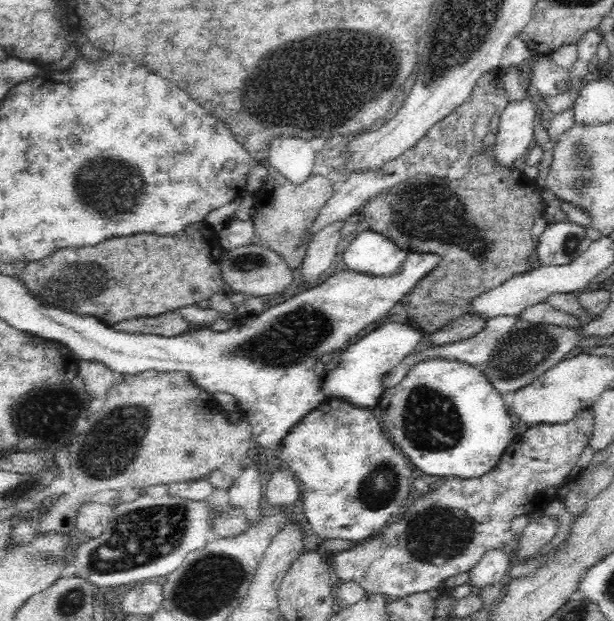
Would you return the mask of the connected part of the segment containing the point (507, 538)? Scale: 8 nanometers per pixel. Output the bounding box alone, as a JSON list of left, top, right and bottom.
[330,408,594,599]

